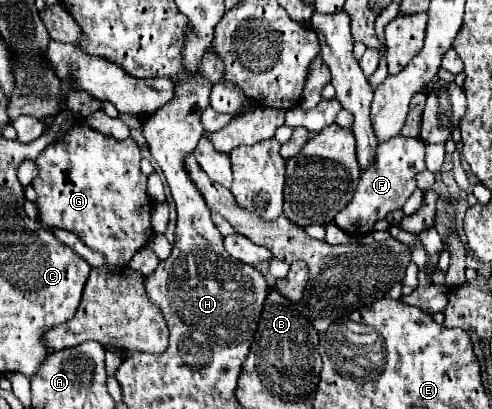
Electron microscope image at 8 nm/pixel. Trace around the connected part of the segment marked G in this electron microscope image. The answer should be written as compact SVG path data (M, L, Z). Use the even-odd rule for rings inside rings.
M75 122L59 140L51 142L39 156L39 176L33 180L33 188L37 192L39 220L45 228L63 228L79 236L91 250L105 256L109 266L129 266L131 258L147 246L153 236L151 228L151 198L147 196L147 176L143 176L141 168L141 152L133 138L123 142L93 130L87 122Z

